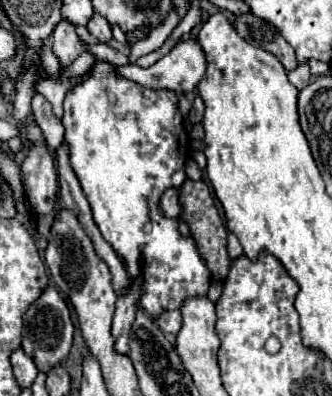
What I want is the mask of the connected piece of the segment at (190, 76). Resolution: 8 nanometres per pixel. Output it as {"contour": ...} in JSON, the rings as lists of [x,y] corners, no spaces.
{"contour":[[[181,40],[181,42],[177,42],[177,48],[173,48],[167,56],[157,60],[153,66],[149,66],[149,68],[121,66],[121,68],[117,68],[117,72],[151,90],[173,90],[177,94],[187,94],[187,92],[193,92],[197,88],[197,84],[205,78],[205,64],[207,62],[203,58],[203,50],[197,44],[197,40]]]}

